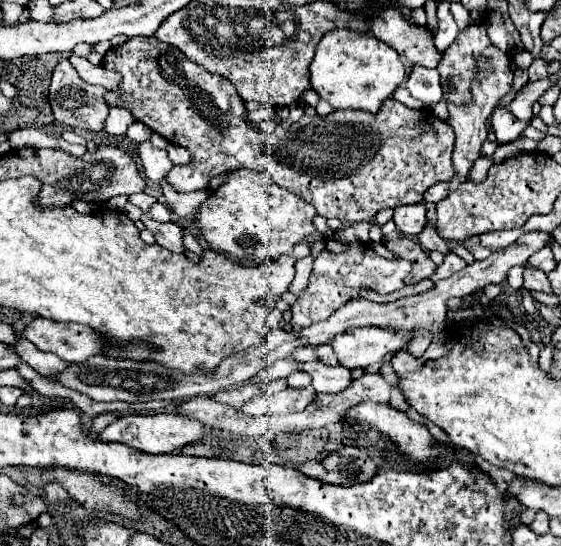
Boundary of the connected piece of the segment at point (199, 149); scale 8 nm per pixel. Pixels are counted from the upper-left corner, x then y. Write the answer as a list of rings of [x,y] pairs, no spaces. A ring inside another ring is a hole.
[[[133,37],[121,47],[113,47],[105,53],[103,67],[121,73],[121,83],[115,91],[103,95],[107,107],[123,107],[133,113],[133,117],[145,123],[151,131],[159,133],[167,141],[185,147],[191,153],[191,163],[175,165],[167,179],[175,191],[189,193],[207,189],[215,175],[233,171],[237,167],[247,167],[253,171],[263,171],[275,179],[281,187],[293,191],[307,203],[311,203],[321,217],[337,217],[345,223],[373,221],[379,209],[395,209],[399,203],[423,201],[423,193],[441,181],[451,181],[453,171],[453,143],[455,135],[447,121],[437,119],[431,111],[409,109],[395,99],[387,99],[379,113],[355,113],[355,111],[331,111],[325,121],[323,117],[303,115],[289,129],[277,127],[275,133],[265,135],[257,125],[245,119],[245,107],[239,99],[233,83],[227,77],[209,73],[205,67],[189,61],[173,45],[163,45],[155,37]],[[375,131],[379,133],[379,149],[375,151]]]

